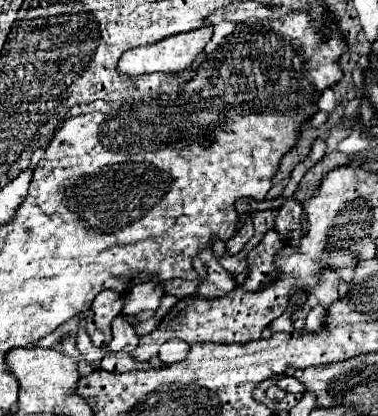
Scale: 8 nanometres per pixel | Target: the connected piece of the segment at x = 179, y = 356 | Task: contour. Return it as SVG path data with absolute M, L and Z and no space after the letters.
M171 340L167 342L167 352L159 352L159 358L163 364L173 364L173 362L181 362L189 352L189 346L185 342L177 342Z

